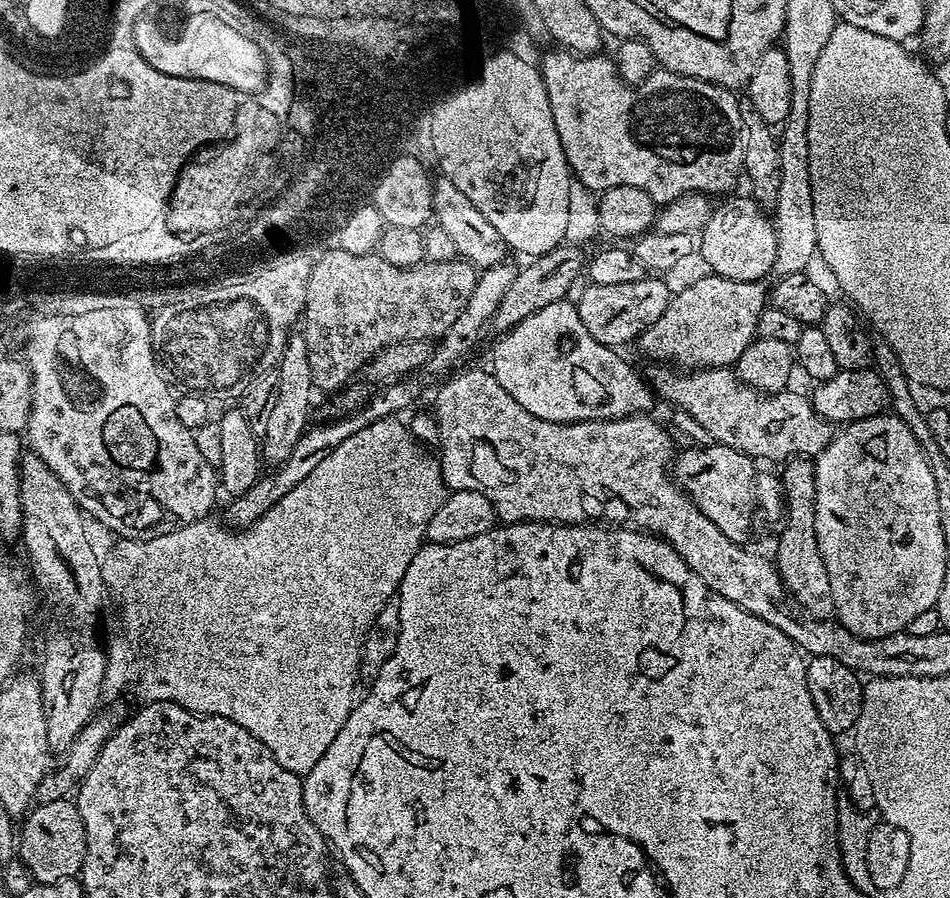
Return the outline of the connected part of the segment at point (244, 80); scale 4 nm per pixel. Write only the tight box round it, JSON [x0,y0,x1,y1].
[133,14,265,94]

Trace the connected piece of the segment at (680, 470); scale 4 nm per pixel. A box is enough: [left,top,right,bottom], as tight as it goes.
[672,442,783,543]

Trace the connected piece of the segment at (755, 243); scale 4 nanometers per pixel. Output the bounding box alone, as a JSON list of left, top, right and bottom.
[698,195,776,282]

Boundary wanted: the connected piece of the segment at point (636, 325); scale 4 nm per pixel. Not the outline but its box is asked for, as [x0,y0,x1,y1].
[575,278,670,346]

